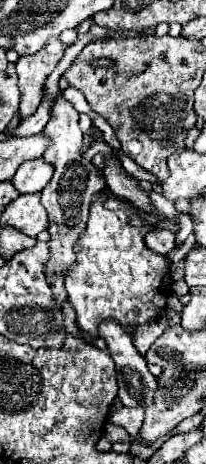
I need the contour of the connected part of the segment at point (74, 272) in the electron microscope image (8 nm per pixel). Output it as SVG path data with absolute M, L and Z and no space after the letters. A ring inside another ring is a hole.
M101 190L89 204L89 220L75 244L77 260L67 268L65 290L71 306L77 312L77 324L95 340L93 346L106 349L106 344L95 336L95 328L103 318L115 318L121 326L151 322L157 318L169 298L169 264L167 256L155 254L145 246L145 234L151 230L137 210L107 210L103 204L113 194Z

